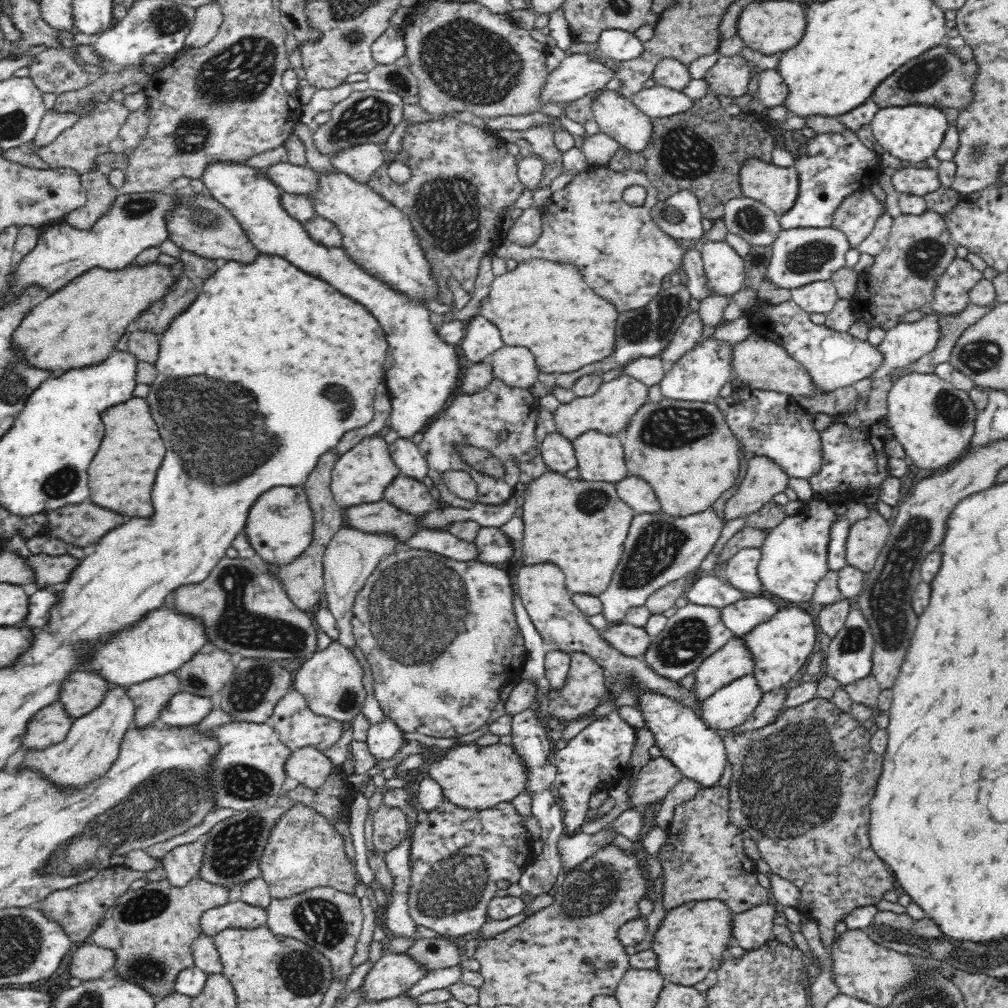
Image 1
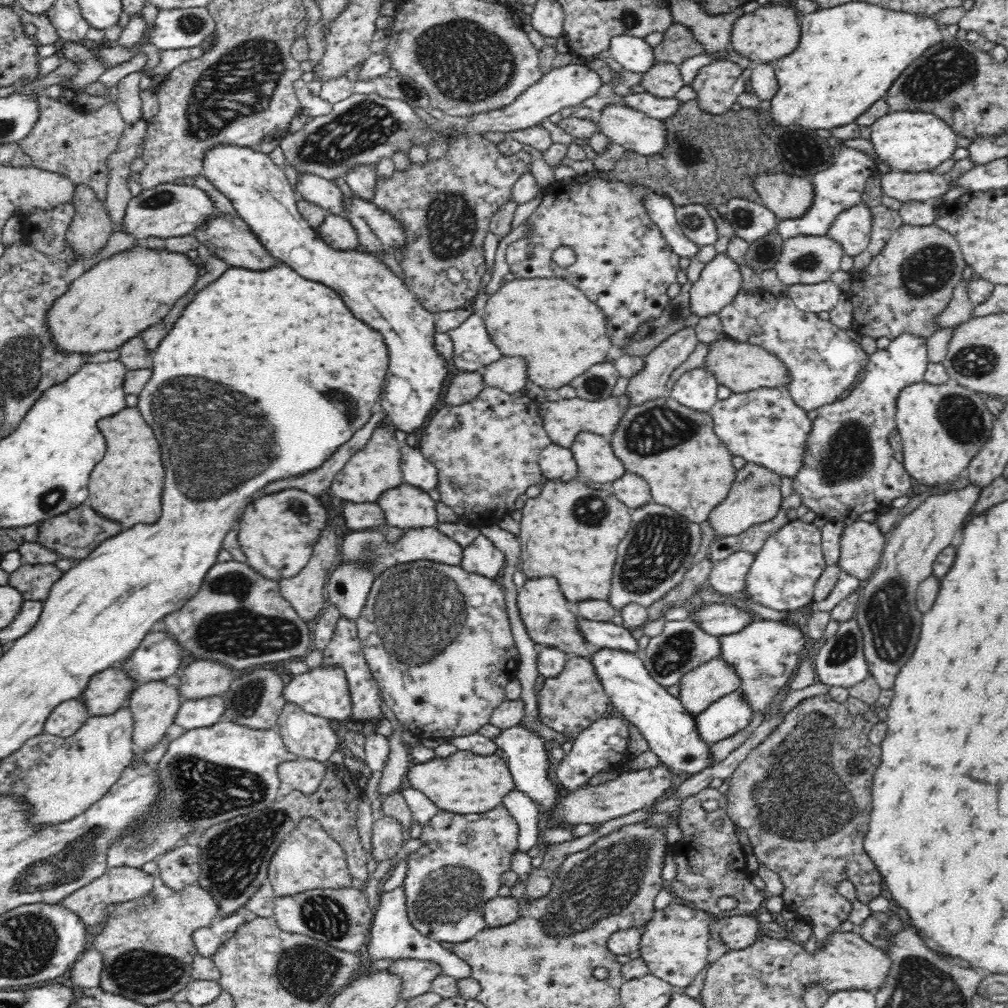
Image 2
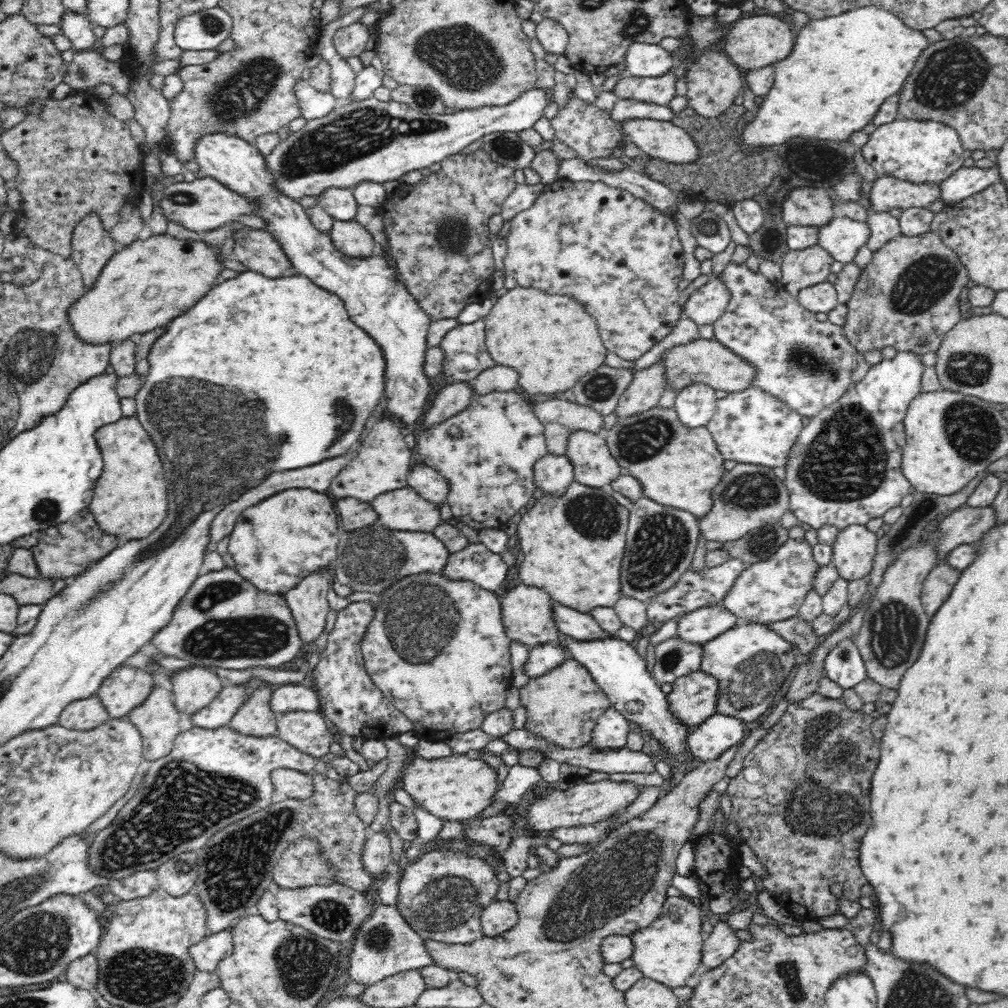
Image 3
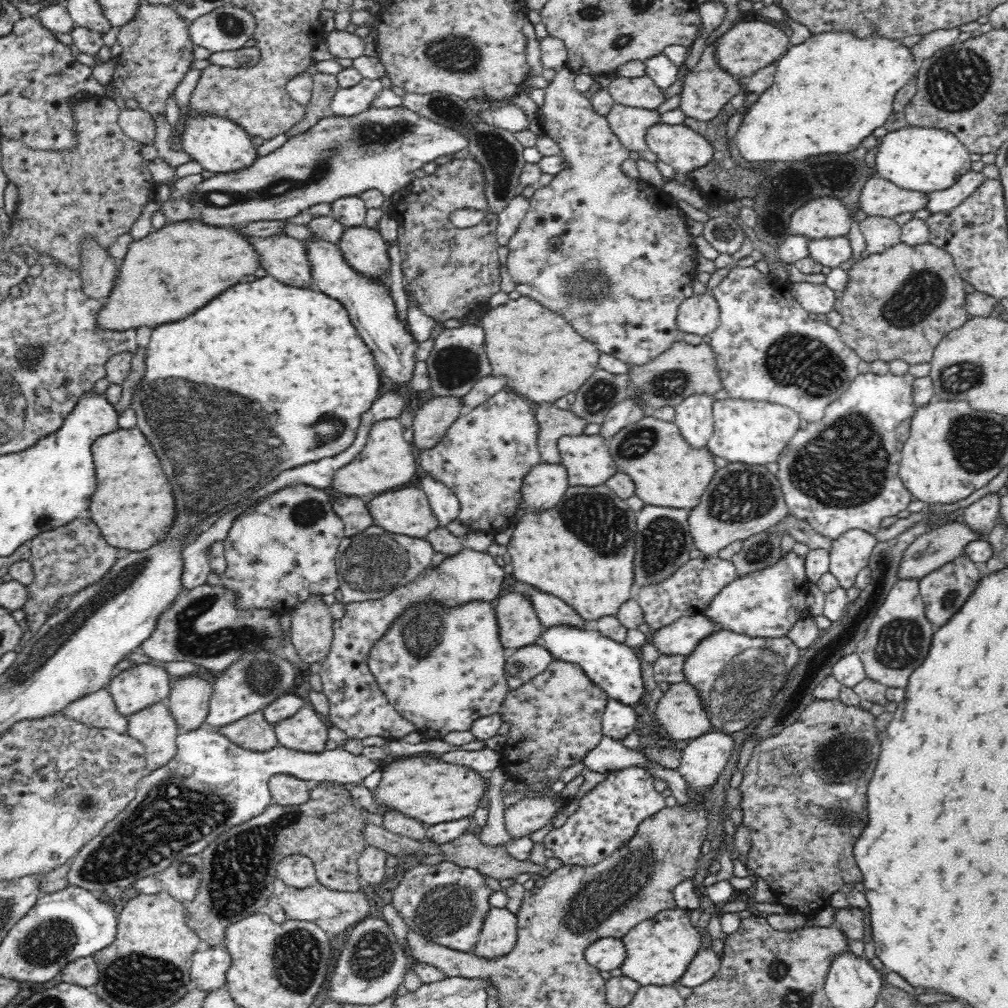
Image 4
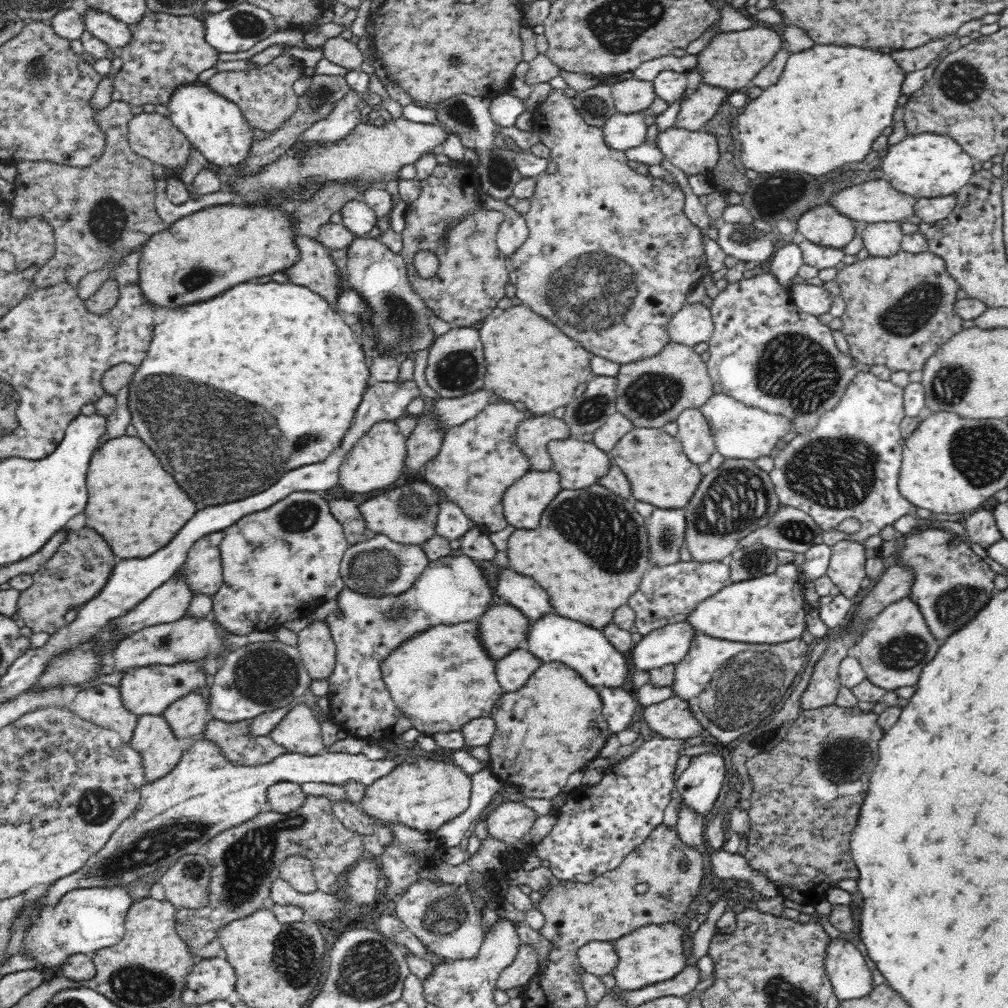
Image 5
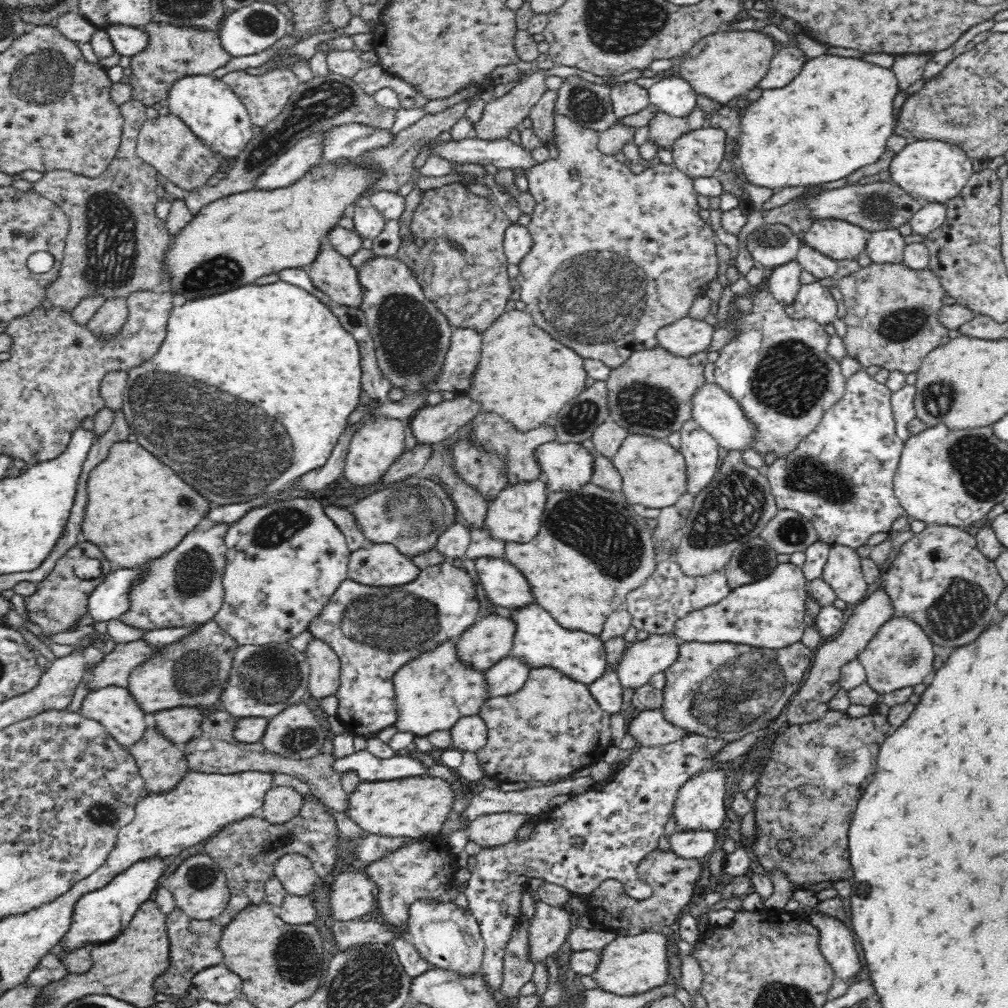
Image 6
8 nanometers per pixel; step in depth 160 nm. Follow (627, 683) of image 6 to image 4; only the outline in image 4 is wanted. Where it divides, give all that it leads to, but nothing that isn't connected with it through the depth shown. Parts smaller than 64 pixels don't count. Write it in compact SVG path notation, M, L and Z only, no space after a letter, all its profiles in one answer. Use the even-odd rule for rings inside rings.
M704 614L680 618L669 626L649 634L648 642L656 647L660 655L689 655L696 645L720 630Z

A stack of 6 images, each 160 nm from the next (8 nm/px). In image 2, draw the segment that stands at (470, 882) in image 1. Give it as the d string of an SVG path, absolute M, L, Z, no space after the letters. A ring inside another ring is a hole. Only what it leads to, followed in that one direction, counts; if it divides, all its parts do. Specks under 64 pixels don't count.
M502 803L488 812L476 814L459 815L439 810L431 819L419 837L425 840L424 845L406 858L407 875L402 887L407 915L425 937L439 943L463 943L487 928L482 906L498 896L500 875L511 869L510 860L517 850L518 822Z

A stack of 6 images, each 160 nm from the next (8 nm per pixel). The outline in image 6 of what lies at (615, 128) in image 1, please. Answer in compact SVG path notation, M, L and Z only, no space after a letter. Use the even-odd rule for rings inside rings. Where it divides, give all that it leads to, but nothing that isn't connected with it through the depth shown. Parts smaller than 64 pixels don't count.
M700 128L684 134L671 150L673 164L691 179L708 178L719 172L727 135L724 130Z

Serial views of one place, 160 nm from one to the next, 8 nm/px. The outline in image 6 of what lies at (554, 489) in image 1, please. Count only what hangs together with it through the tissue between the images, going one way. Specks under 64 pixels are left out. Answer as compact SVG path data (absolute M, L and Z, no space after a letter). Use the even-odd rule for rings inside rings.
M588 482L582 488L566 491L566 492L548 492L547 503L541 519L540 532L528 544L506 544L505 560L510 562L529 583L532 598L538 606L542 606L544 610L548 610L552 614L552 618L560 624L561 628L568 631L582 631L591 635L599 635L603 626L614 612L625 607L627 596L632 590L639 588L645 581L655 572L657 566L657 551L652 538L653 528L644 521L644 517L640 517L633 509L632 505L624 500L624 494L620 490L609 491L596 486L592 482Z

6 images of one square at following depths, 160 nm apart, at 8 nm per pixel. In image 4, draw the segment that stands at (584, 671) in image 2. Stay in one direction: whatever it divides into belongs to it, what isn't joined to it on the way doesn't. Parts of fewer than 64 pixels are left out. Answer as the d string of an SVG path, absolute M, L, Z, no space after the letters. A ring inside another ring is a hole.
M553 659L544 672L518 689L510 689L498 710L502 723L509 724L506 741L500 749L499 766L506 773L506 778L524 783L534 792L548 790L553 784L562 780L561 773L566 768L580 763L591 750L594 750L605 735L602 730L601 716L605 711L607 700L605 691L592 683L587 674L574 663Z

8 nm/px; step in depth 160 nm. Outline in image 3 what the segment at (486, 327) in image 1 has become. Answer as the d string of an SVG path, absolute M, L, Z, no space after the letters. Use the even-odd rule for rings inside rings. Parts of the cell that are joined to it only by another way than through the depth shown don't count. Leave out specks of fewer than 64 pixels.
M485 322L459 324L444 334L442 350L442 378L450 383L469 383L483 370L492 368L492 359L485 346Z

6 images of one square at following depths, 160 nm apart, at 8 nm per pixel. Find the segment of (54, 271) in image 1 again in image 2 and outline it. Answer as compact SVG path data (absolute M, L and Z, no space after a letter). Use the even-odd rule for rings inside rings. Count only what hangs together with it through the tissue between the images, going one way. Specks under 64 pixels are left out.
M162 183L154 188L144 189L138 196L128 202L124 216L123 230L138 238L159 236L186 236L192 234L198 227L202 228L207 220L216 216L215 202L208 192L195 185Z

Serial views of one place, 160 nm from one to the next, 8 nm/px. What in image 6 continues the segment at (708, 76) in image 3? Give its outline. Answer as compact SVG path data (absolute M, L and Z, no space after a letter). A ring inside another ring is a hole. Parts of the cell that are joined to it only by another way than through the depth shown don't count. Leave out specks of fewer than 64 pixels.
M696 108L690 116L684 118L672 117L668 114L657 112L648 122L648 139L647 141L654 144L658 150L674 149L674 144L688 132L703 128L704 112Z

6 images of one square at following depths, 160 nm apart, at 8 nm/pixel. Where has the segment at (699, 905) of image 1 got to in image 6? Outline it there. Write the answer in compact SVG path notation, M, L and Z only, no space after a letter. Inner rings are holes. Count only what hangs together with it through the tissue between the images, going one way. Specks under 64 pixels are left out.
M634 931L629 935L618 936L600 952L600 962L596 970L590 974L595 981L596 989L629 997L644 994L661 987L668 976L668 940L661 933L652 931Z

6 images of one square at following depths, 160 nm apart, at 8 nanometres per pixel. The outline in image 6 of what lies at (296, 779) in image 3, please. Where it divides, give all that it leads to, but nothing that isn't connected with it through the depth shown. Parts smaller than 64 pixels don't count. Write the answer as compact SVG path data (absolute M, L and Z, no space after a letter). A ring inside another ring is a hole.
M272 787L264 796L261 817L271 824L286 824L300 812L302 805L302 795L294 788Z

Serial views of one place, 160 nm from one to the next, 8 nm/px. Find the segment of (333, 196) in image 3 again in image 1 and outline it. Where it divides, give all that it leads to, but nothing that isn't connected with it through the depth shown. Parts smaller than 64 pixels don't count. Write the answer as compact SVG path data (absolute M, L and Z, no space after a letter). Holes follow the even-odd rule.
M285 162L268 167L265 173L284 193L302 194L308 197L319 189L319 174L310 167Z

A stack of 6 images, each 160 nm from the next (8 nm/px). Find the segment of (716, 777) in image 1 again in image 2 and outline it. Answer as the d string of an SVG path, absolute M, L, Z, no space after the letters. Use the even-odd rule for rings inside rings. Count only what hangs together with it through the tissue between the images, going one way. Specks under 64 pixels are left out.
M595 648L588 658L594 665L594 671L596 671L597 678L602 684L610 704L621 713L626 721L636 726L648 741L649 748L657 754L659 760L666 767L674 773L682 774L686 772L692 775L704 770L706 766L710 767L710 753L708 753L710 752L710 746L700 739L695 716L684 708L678 697L674 698L674 696L668 694L666 688L652 679L652 674L648 672L641 656L638 652L628 652L614 648Z

